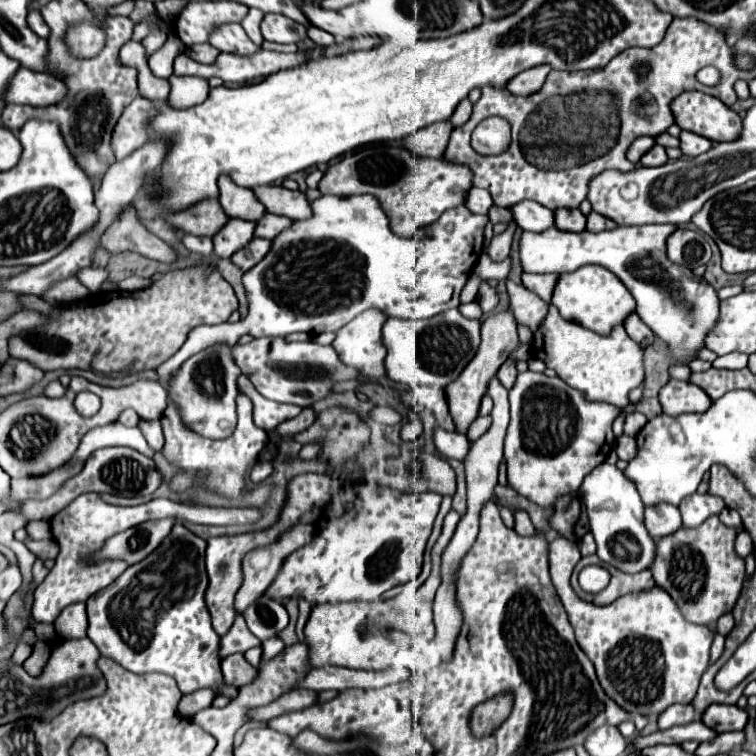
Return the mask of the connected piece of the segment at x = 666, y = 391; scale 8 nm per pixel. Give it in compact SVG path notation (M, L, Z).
M669 379L669 383L661 389L659 401L663 413L667 415L683 415L683 413L703 413L713 403L711 397L691 381Z

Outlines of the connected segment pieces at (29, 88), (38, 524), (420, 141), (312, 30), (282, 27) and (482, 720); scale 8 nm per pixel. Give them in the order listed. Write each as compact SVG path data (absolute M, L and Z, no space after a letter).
M21 67L17 75L11 79L11 85L5 95L5 103L49 107L61 103L67 97L67 93L69 89L61 79L49 73L37 73Z
M35 521L33 527L25 527L31 539L51 539L51 527L47 521Z
M439 121L421 131L415 131L409 137L409 151L413 151L415 155L441 157L449 143L451 131L453 131L451 121Z
M309 27L309 37L317 43L317 45L321 45L321 47L329 47L329 45L335 45L335 37L331 35L331 33L327 33L327 31L323 31L323 29L319 29L319 27Z
M267 13L261 23L261 33L267 41L299 43L307 37L307 27L281 13Z
M499 693L493 699L479 703L471 713L471 731L475 737L493 733L513 711L513 695Z

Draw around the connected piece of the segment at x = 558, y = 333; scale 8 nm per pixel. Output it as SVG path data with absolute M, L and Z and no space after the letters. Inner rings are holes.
M549 305L545 319L541 321L539 329L534 333L532 346L535 355L543 360L549 369L555 369L557 375L565 383L569 383L573 389L585 391L587 397L595 399L595 401L607 401L607 403L613 403L617 407L625 407L629 403L629 399L627 399L629 391L639 387L643 381L643 349L637 347L637 343L633 343L633 339L629 339L629 335L625 333L623 327L615 327L611 335L601 337L601 335L581 327L581 325L565 321L557 313L555 305Z

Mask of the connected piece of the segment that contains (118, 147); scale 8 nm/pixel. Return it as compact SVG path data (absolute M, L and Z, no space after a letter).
M143 97L133 99L125 107L111 137L111 149L117 161L125 159L147 143L149 135L145 135L145 119L149 119L149 115L153 115L153 103Z

